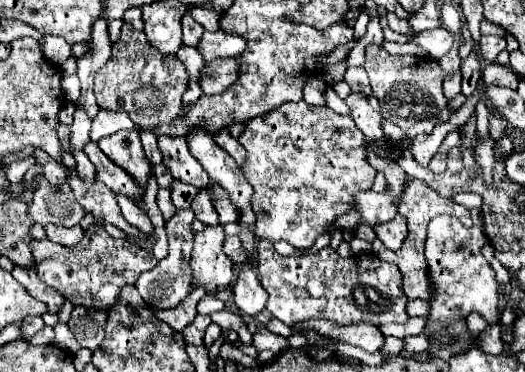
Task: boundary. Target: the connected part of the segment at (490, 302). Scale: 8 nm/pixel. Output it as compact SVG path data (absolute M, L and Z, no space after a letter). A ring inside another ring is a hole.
M473 208L470 213L473 220L473 226L470 228L465 227L457 217L451 215L437 215L435 219L431 219L425 245L427 277L429 277L429 317L427 319L413 317L405 325L379 327L383 335L393 335L399 339L407 335L419 335L429 321L457 321L465 319L473 311L477 311L483 319L487 319L489 325L495 325L499 321L495 271L481 253L481 242L486 242L487 237L482 229L480 209Z

